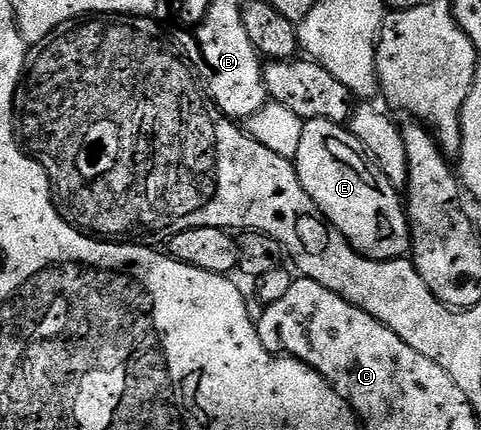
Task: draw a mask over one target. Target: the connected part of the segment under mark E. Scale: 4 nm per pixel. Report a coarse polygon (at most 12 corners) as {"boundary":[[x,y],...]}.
{"boundary":[[306,121],[303,191],[356,253],[411,249],[402,194],[344,124]]}

